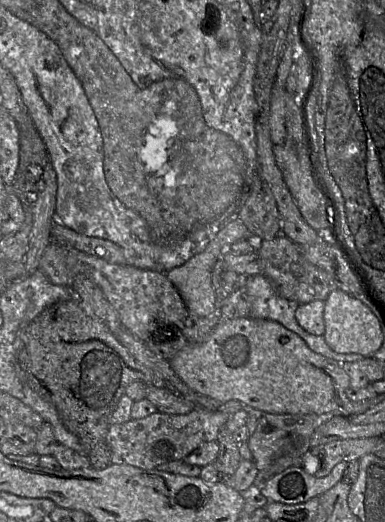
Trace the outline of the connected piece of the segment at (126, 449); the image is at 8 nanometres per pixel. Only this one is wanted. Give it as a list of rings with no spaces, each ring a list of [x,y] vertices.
[[[194,408],[184,415],[157,411],[145,418],[110,425],[105,441],[111,449],[112,464],[151,470],[164,463],[183,460],[203,444],[217,441],[219,432],[226,426],[229,417],[228,413],[210,412],[202,408]]]

